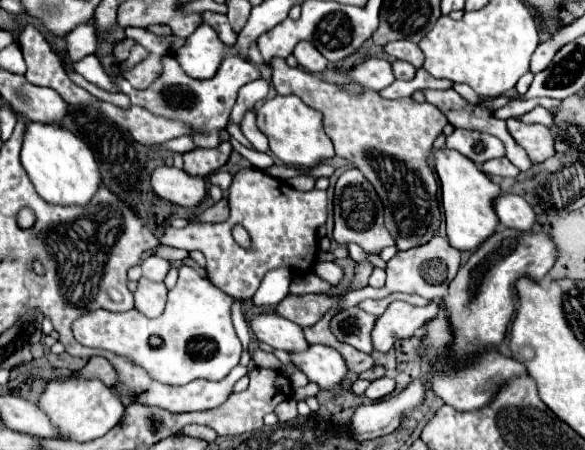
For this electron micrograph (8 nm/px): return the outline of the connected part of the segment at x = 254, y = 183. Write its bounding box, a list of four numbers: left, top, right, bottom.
[159,167,327,299]

